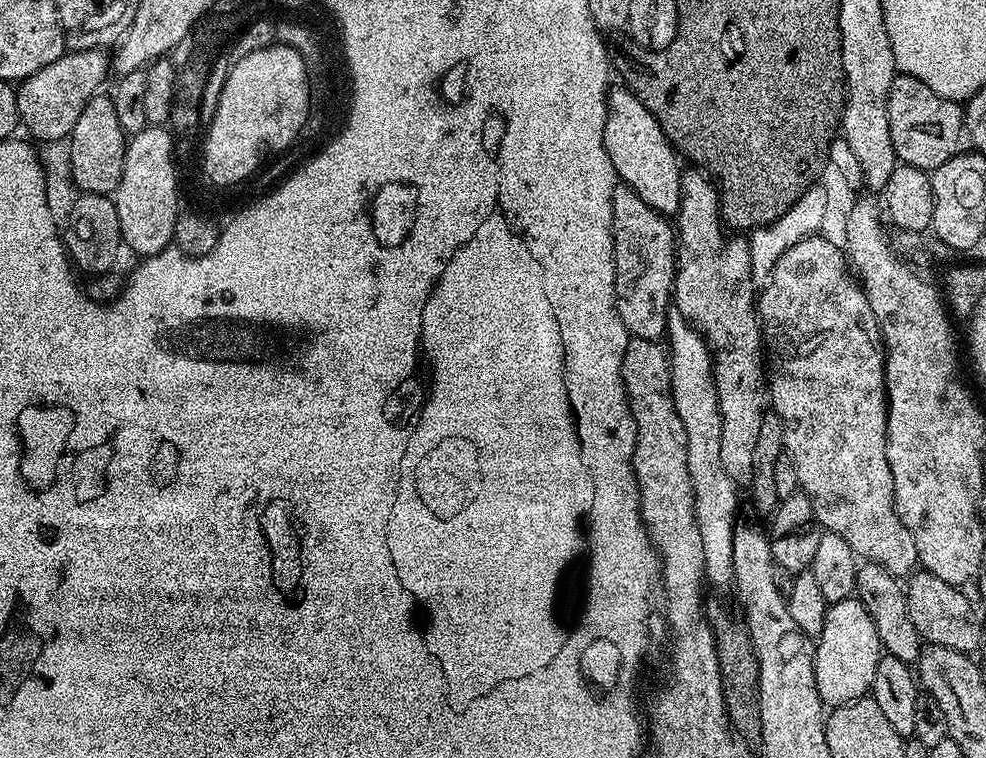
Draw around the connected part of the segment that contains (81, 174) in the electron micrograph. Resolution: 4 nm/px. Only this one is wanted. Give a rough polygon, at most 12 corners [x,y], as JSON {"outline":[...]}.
{"outline":[[111,95],[78,114],[70,170],[76,188],[115,193],[126,133]]}

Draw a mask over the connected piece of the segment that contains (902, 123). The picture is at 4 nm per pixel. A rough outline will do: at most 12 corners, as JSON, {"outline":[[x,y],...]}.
{"outline":[[897,74],[886,102],[897,161],[935,170],[957,155],[966,112]]}

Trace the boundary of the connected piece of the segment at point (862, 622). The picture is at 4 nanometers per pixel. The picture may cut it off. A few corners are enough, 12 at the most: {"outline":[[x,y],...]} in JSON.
{"outline":[[859,598],[828,606],[815,641],[823,704],[871,693],[882,649]]}

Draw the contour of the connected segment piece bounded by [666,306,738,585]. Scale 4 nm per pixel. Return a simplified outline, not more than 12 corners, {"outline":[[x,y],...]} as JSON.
{"outline":[[674,306],[672,397],[688,435],[709,585],[733,583],[737,484],[720,461],[708,342]]}

